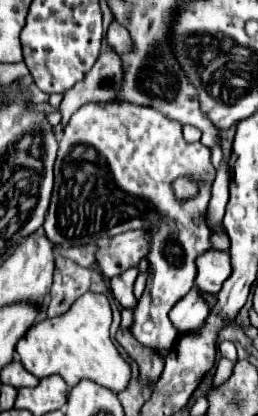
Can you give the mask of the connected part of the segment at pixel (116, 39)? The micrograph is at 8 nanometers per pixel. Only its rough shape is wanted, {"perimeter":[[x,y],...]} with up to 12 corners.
{"perimeter":[[112,20],[106,38],[108,44],[126,52],[132,48],[130,34]]}

